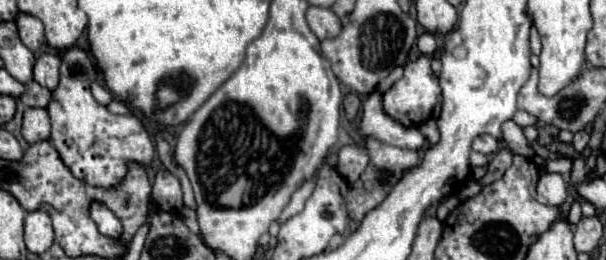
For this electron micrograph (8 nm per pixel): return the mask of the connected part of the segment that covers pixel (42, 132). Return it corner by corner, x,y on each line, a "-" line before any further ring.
28,108
24,112
22,138
28,144
50,138
50,116
48,116
48,112
44,108

